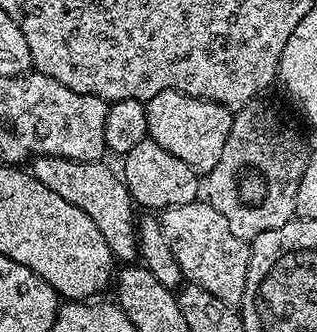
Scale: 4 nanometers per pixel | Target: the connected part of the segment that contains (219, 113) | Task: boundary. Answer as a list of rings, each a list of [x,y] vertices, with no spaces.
[[[163,90],[147,101],[145,113],[148,139],[163,146],[167,154],[175,154],[175,158],[187,162],[187,166],[191,166],[198,174],[215,170],[215,162],[219,162],[219,157],[223,154],[227,134],[231,134],[233,112],[230,109],[215,102],[191,98],[175,90]]]

